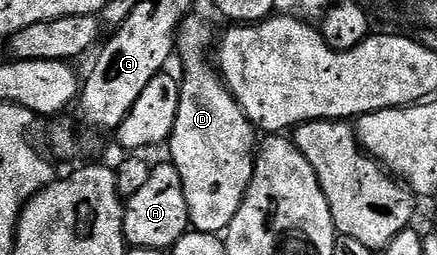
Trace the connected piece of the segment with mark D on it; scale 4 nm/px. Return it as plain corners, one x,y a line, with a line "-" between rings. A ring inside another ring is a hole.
190,17
181,24
175,51
179,59
181,55
185,76
179,79
178,116
167,142
168,158
183,181
192,230
208,235
224,232
231,217
239,213
255,162
255,128
211,62
214,47
213,27
207,20

